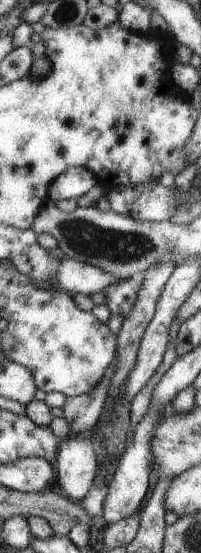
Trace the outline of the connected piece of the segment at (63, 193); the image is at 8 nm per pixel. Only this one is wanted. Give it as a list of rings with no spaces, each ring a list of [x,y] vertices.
[[[68,167],[52,181],[47,196],[55,203],[59,200],[80,198],[97,183],[95,174],[88,168]]]

